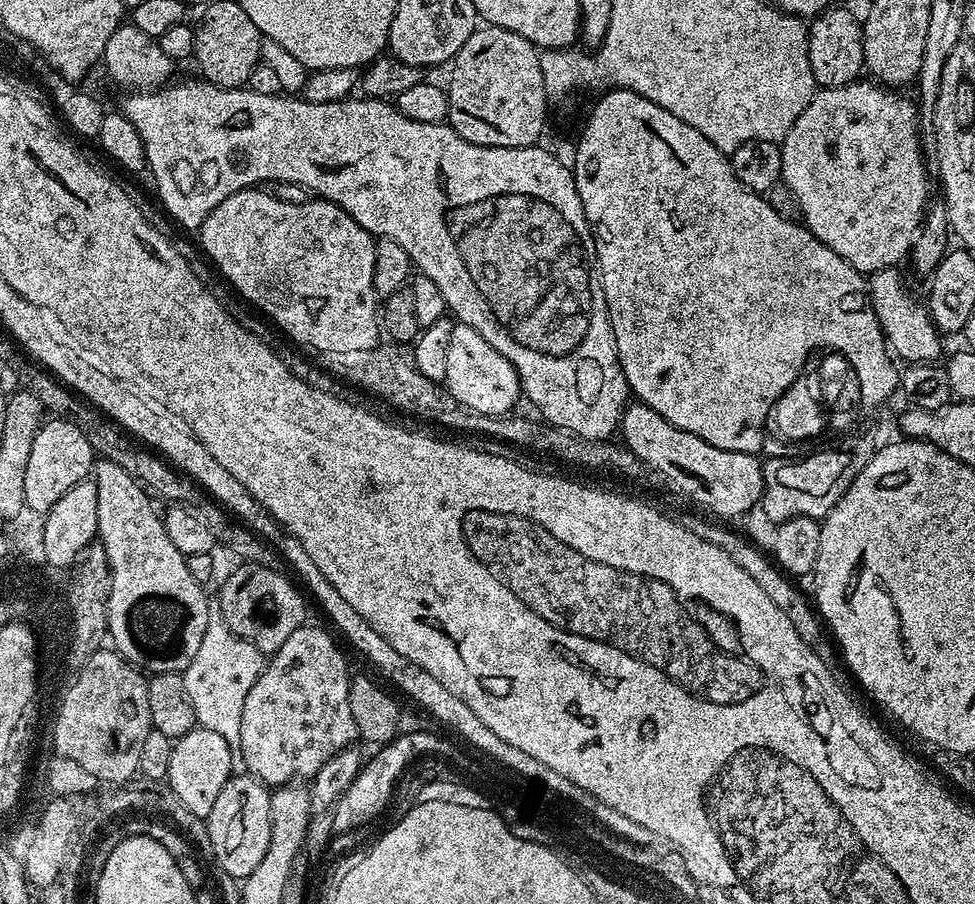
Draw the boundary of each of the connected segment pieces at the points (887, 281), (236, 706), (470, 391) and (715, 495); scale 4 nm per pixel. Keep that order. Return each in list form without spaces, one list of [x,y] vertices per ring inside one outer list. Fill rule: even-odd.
[[[899,267],[869,272],[866,287],[876,315],[882,318],[885,337],[891,338],[890,348],[897,357],[908,356],[908,364],[927,364],[939,361],[941,333],[937,332],[927,307],[908,289]]]
[[[223,622],[209,623],[206,634],[202,634],[202,646],[198,646],[198,654],[190,662],[190,666],[185,668],[182,675],[186,682],[186,694],[190,694],[190,706],[194,706],[194,718],[199,727],[206,730],[214,730],[214,734],[219,734],[226,746],[230,746],[232,751],[233,765],[243,765],[242,750],[242,706],[246,706],[246,694],[250,694],[250,686],[258,682],[260,672],[266,663],[265,657],[250,642],[246,642],[241,636],[235,636],[224,625]]]
[[[459,322],[453,323],[452,333],[450,334],[450,347],[446,354],[446,378],[443,383],[446,385],[448,392],[462,406],[466,406],[469,412],[477,412],[483,416],[506,416],[513,411],[512,408],[519,400],[522,400],[522,389],[520,379],[514,370],[514,366],[478,330]]]
[[[632,402],[625,407],[618,436],[624,447],[647,464],[655,475],[657,472],[665,476],[678,491],[685,492],[694,503],[709,508],[716,516],[740,516],[755,509],[764,494],[764,465],[753,453],[710,446],[710,442],[702,442],[702,438],[678,430],[666,422],[658,410],[645,404]]]

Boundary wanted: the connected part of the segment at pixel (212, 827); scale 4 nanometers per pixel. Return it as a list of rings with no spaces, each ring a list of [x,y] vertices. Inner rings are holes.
[[[233,774],[222,786],[222,794],[218,794],[218,799],[214,801],[214,810],[210,810],[206,821],[210,838],[210,856],[216,859],[216,864],[221,868],[224,876],[232,876],[237,882],[243,881],[250,875],[258,862],[266,858],[266,846],[270,846],[270,792],[265,785],[261,784],[255,776],[251,774]]]

